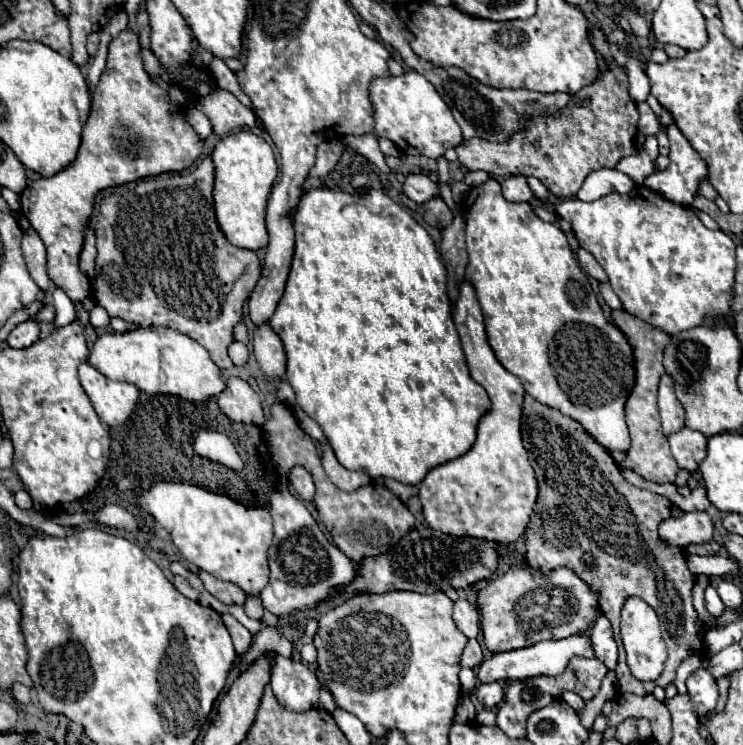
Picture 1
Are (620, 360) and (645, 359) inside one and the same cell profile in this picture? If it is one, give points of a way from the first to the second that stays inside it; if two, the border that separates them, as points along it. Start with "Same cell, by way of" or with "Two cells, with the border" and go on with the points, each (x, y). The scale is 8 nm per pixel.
Two cells, with the border (612, 322), (626, 336), (630, 347), (633, 349), (635, 363), (634, 388), (630, 391), (630, 396), (625, 404), (625, 422), (627, 423), (631, 440)

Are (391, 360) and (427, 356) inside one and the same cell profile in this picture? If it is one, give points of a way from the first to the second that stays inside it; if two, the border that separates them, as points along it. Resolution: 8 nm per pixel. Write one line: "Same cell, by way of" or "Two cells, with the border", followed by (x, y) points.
Same cell, by way of (408, 355)

